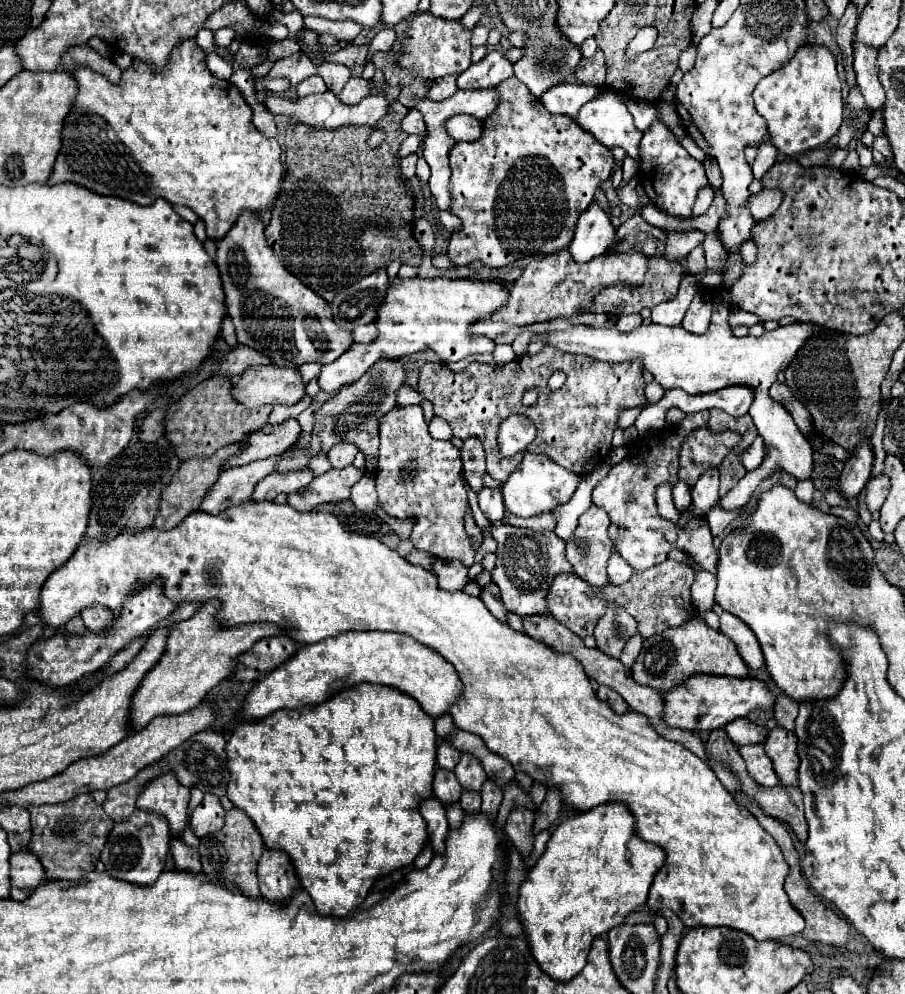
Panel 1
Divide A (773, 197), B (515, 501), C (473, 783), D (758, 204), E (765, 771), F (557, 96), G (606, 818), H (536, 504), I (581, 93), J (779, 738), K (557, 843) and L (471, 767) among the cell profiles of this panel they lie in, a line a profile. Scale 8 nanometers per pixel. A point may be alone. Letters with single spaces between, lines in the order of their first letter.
A D
B H
C L
E
F I
G K
J

